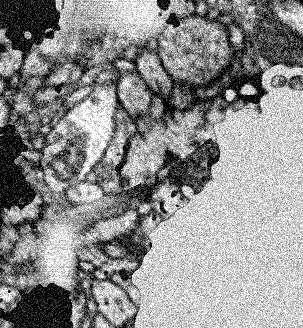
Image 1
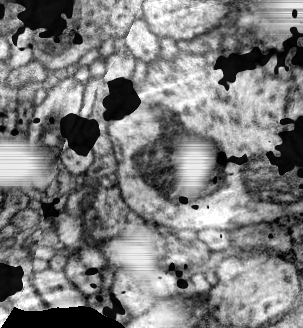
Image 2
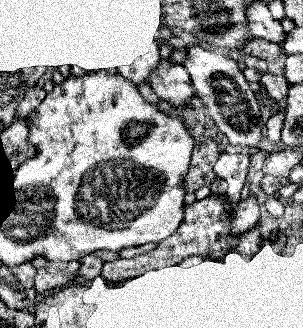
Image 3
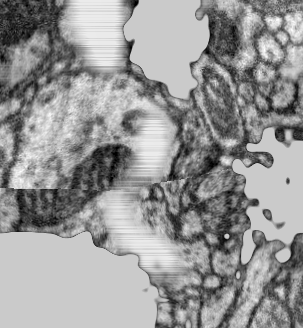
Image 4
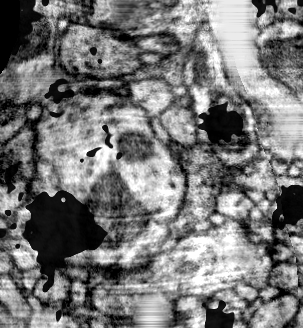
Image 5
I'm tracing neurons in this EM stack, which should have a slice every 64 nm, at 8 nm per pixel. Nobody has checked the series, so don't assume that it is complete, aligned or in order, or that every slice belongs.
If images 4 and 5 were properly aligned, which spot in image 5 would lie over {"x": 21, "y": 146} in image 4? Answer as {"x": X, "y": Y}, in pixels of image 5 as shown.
{"x": 31, "y": 158}

